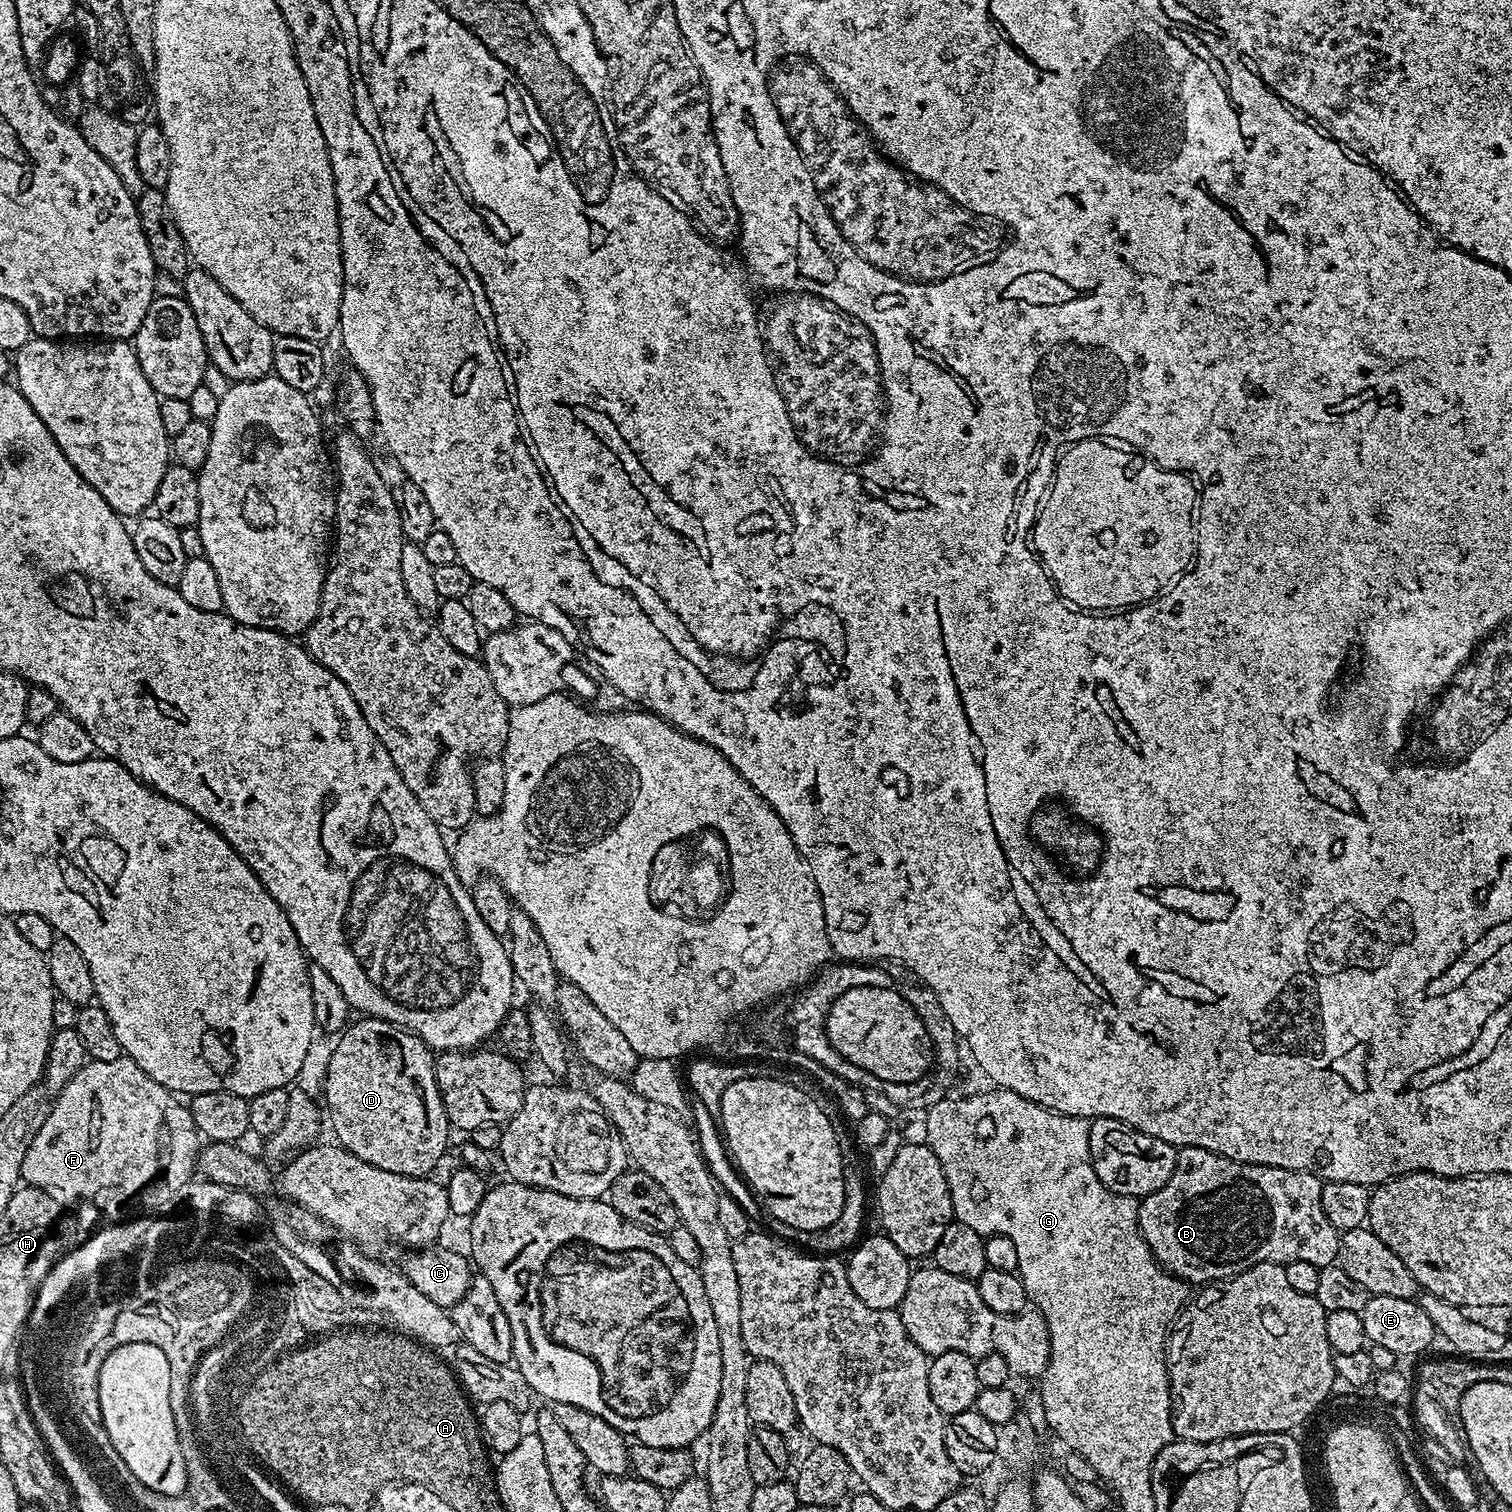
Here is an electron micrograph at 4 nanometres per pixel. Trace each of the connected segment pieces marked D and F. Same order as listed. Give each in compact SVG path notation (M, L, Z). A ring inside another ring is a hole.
M360 1018L360 1021L339 1033L332 1057L328 1060L328 1073L324 1076L326 1116L332 1119L335 1139L350 1154L403 1176L427 1177L448 1148L450 1125L436 1081L436 1062L433 1049L422 1042L420 1036L407 1032L385 1020Z
M121 1058L114 1062L98 1062L88 1060L66 1082L66 1086L61 1092L55 1093L51 1101L46 1122L42 1122L42 1130L34 1134L34 1142L26 1150L26 1158L22 1158L22 1170L20 1171L21 1181L25 1185L34 1188L43 1188L45 1192L55 1194L65 1205L68 1204L76 1211L76 1220L87 1230L95 1229L105 1222L120 1222L125 1218L131 1217L141 1208L141 1213L152 1214L155 1208L160 1208L168 1199L175 1197L186 1186L189 1180L193 1179L194 1173L198 1168L198 1153L202 1147L201 1137L194 1126L194 1118L189 1114L187 1107L183 1103L179 1104L177 1097L168 1089L163 1088L154 1078L150 1078L140 1069L133 1060Z

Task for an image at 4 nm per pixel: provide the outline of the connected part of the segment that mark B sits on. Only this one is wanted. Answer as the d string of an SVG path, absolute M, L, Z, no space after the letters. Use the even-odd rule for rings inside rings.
M1182 1148L1176 1153L1176 1165L1174 1174L1170 1174L1170 1182L1166 1182L1166 1186L1162 1186L1162 1190L1154 1190L1154 1194L1140 1200L1140 1213L1138 1214L1140 1232L1146 1238L1154 1258L1164 1267L1164 1270L1192 1286L1203 1286L1218 1280L1229 1280L1231 1276L1245 1272L1247 1268L1255 1264L1283 1264L1285 1266L1293 1266L1292 1264L1296 1263L1313 1264L1313 1269L1319 1270L1337 1263L1341 1236L1340 1231L1334 1226L1330 1226L1330 1218L1326 1218L1326 1210L1322 1210L1324 1186L1325 1181L1302 1170L1286 1170L1261 1164L1243 1164L1237 1160L1226 1158L1222 1154L1214 1154L1210 1150Z

